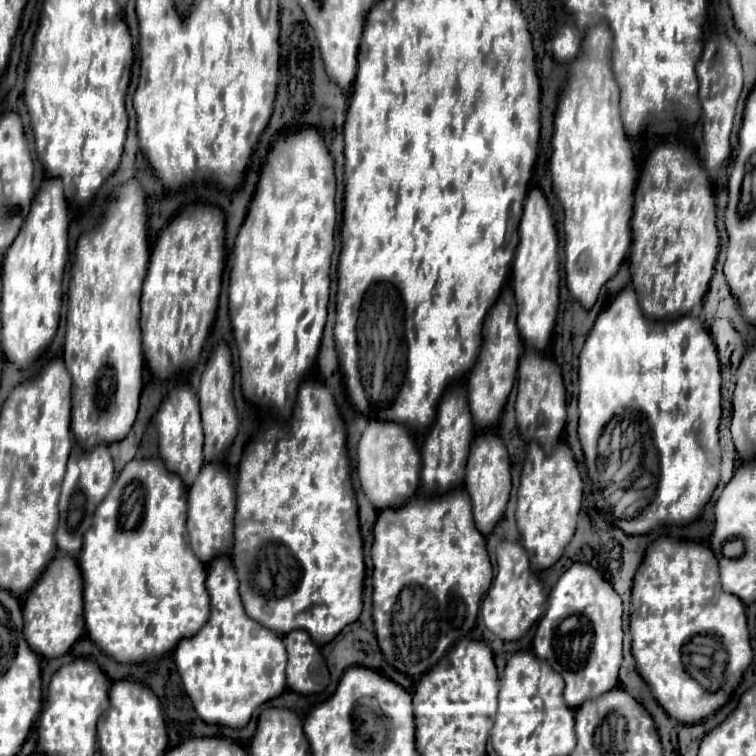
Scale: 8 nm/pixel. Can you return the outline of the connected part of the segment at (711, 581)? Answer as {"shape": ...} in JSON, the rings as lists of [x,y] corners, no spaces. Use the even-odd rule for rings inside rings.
{"shape":[[[660,536],[648,546],[646,556],[634,576],[630,632],[632,654],[640,676],[648,682],[658,704],[672,718],[684,724],[696,724],[724,706],[728,694],[736,690],[744,670],[752,662],[744,604],[738,600],[738,596],[720,588],[718,560],[714,552],[708,546],[692,540]],[[696,634],[716,636],[728,652],[726,680],[716,692],[706,690],[686,672],[682,664],[682,646],[696,638]]]}

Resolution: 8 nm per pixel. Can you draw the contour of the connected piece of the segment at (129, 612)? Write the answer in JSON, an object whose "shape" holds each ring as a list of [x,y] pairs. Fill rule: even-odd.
{"shape":[[[132,458],[116,478],[106,500],[98,506],[98,512],[94,512],[92,526],[84,536],[80,552],[86,632],[118,662],[158,658],[176,648],[182,638],[196,634],[208,620],[210,596],[204,584],[206,566],[190,548],[186,510],[186,488],[182,480],[162,464],[162,458]]]}

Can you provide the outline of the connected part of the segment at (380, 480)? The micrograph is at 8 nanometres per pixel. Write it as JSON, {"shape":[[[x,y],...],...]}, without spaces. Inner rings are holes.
{"shape":[[[368,420],[368,426],[358,442],[358,476],[370,502],[382,510],[402,506],[406,498],[418,492],[420,484],[420,454],[410,428],[404,424],[382,424],[380,420]]]}

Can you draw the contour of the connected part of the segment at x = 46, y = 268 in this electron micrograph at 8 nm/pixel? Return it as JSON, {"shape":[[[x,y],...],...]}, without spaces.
{"shape":[[[46,178],[30,206],[30,216],[18,232],[14,244],[10,244],[6,256],[2,258],[2,348],[4,356],[16,366],[24,368],[34,362],[52,342],[62,302],[62,274],[68,260],[68,204],[62,192],[62,180]]]}

